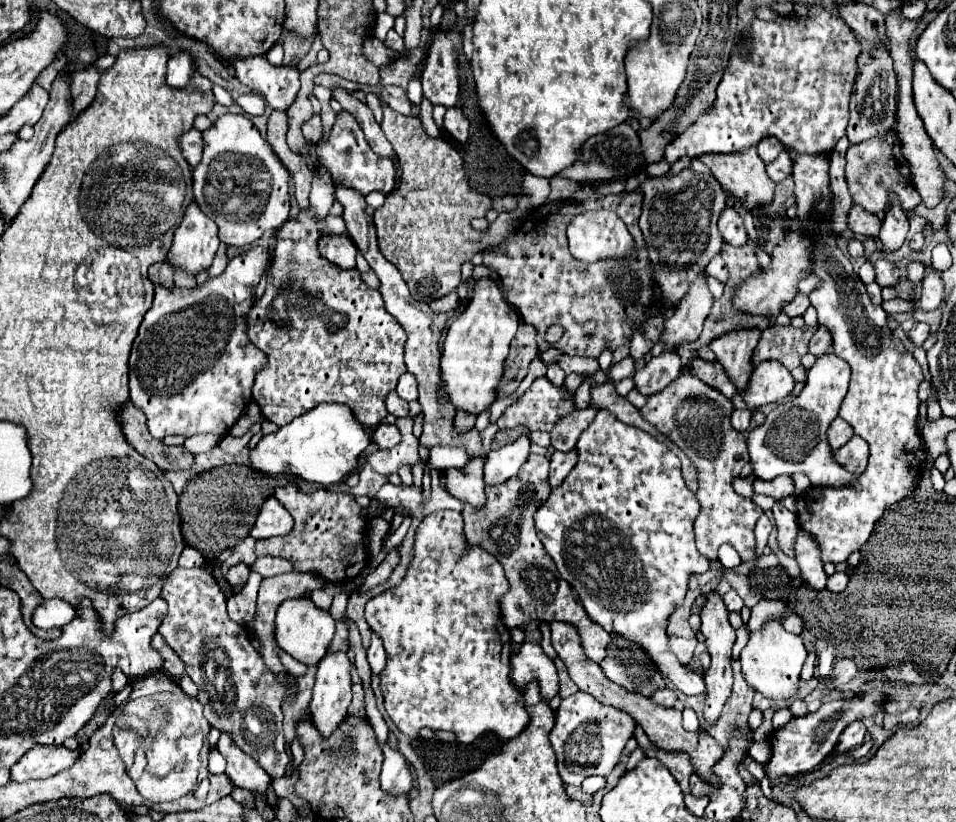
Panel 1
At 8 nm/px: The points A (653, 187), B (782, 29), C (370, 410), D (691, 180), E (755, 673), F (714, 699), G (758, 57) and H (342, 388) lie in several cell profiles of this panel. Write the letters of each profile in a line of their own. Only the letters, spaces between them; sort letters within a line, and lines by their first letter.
A D
B G
C H
E
F

